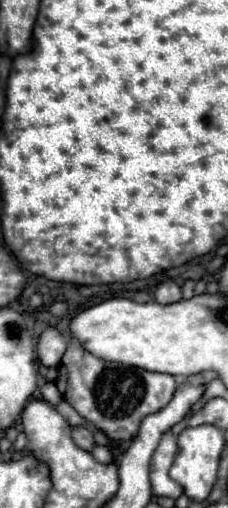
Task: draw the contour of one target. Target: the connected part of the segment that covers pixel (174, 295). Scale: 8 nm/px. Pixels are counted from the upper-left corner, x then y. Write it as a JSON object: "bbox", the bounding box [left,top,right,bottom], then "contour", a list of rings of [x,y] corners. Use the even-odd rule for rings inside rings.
{"bbox":[154,281,182,303],"contour":[[[164,281],[164,283],[158,285],[154,299],[158,303],[176,303],[178,299],[182,299],[182,293],[180,293],[180,287],[174,281]]]}

